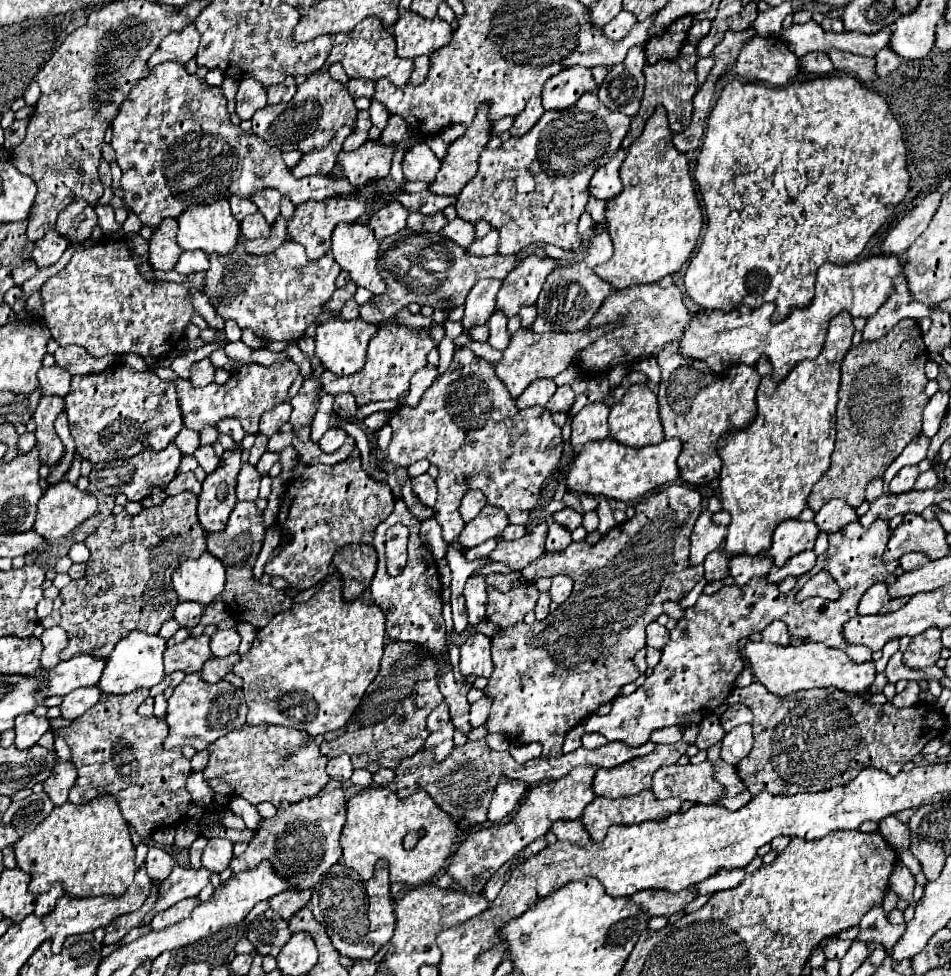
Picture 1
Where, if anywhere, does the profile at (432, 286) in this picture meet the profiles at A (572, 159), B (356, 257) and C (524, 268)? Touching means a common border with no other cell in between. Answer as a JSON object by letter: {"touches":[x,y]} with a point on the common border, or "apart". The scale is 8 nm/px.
{"A":{"touches":[505,254]},"B":{"touches":[380,274]},"C":{"touches":[507,273]}}

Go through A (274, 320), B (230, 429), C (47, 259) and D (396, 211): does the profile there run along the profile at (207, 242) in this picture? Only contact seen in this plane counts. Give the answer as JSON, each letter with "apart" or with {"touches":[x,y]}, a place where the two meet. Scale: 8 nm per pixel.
{"A":{"touches":[228,252]},"B":"apart","C":"apart","D":"apart"}

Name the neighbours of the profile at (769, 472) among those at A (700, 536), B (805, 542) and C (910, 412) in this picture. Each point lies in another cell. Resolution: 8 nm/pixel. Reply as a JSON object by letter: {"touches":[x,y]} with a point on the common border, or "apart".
{"A":{"touches":[725,535]},"B":{"touches":[775,529]},"C":{"touches":[835,427]}}

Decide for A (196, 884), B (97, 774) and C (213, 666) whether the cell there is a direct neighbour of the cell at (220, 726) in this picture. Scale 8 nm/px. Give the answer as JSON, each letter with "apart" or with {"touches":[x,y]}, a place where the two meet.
{"A":"apart","B":{"touches":[166,736]},"C":{"touches":[207,681]}}

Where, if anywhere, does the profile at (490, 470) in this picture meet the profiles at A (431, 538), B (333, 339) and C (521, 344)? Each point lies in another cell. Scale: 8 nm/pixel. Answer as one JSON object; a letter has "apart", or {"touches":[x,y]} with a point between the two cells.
{"A":{"touches":[440,530]},"B":"apart","C":{"touches":[502,382]}}

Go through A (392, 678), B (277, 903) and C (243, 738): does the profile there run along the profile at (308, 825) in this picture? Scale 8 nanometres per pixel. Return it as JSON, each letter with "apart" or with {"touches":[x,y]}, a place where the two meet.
{"A":"apart","B":{"touches":[301,888]},"C":{"touches":[304,798]}}

